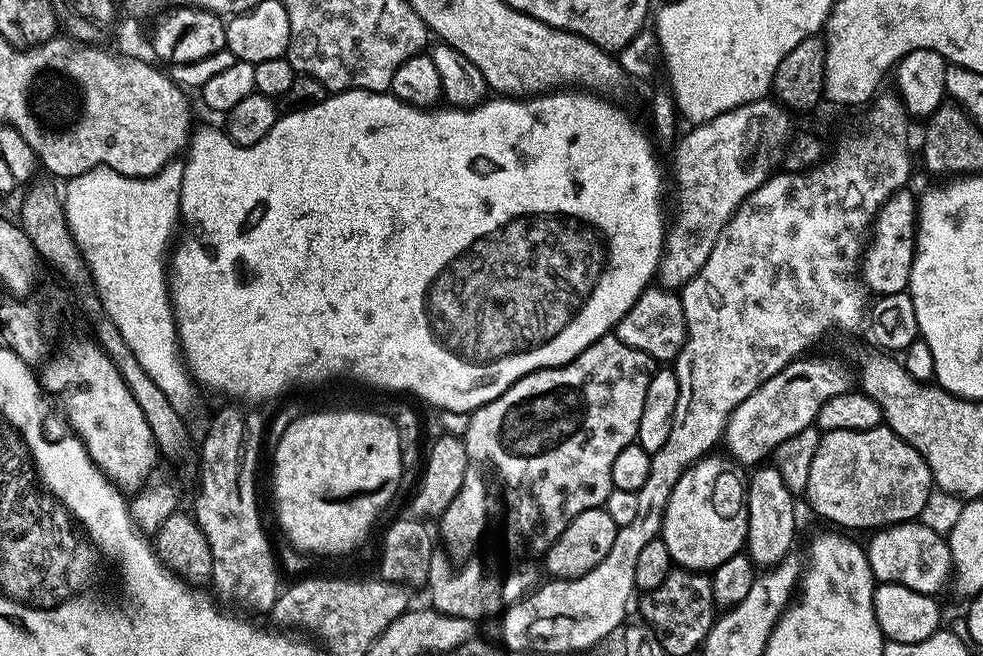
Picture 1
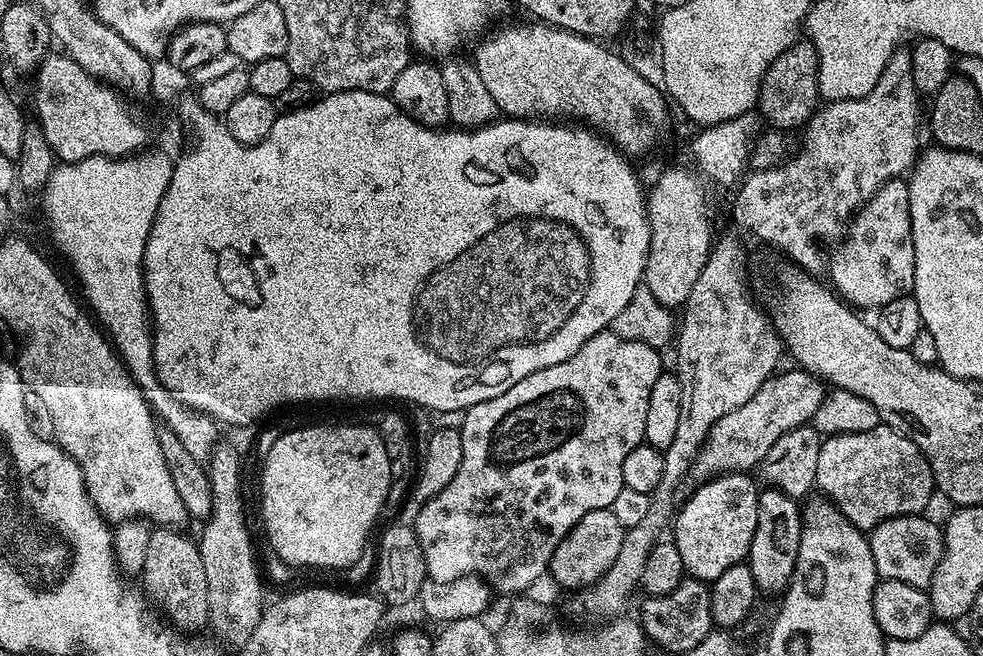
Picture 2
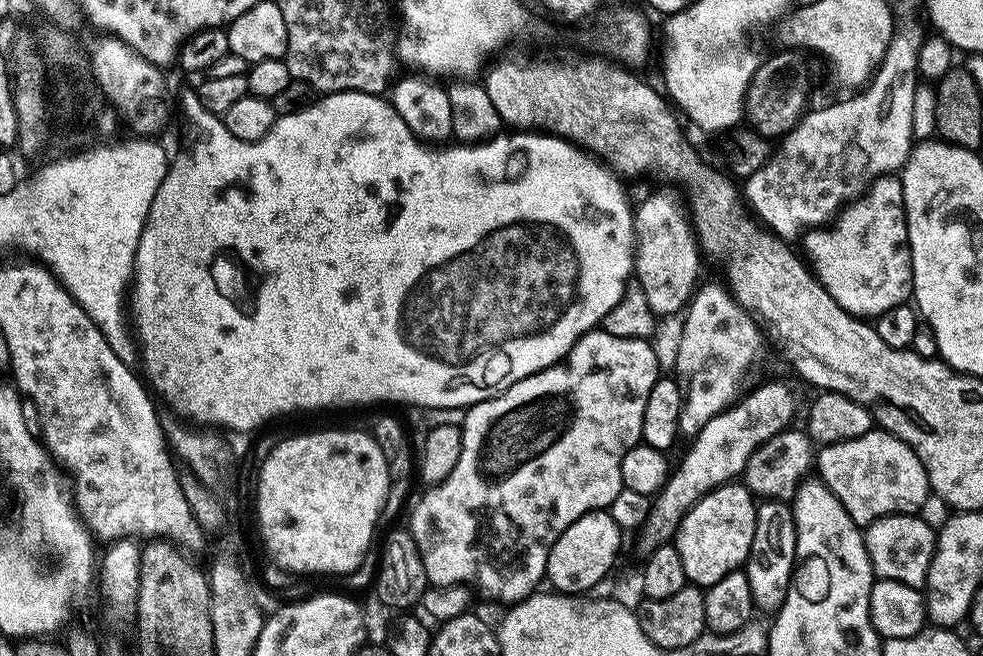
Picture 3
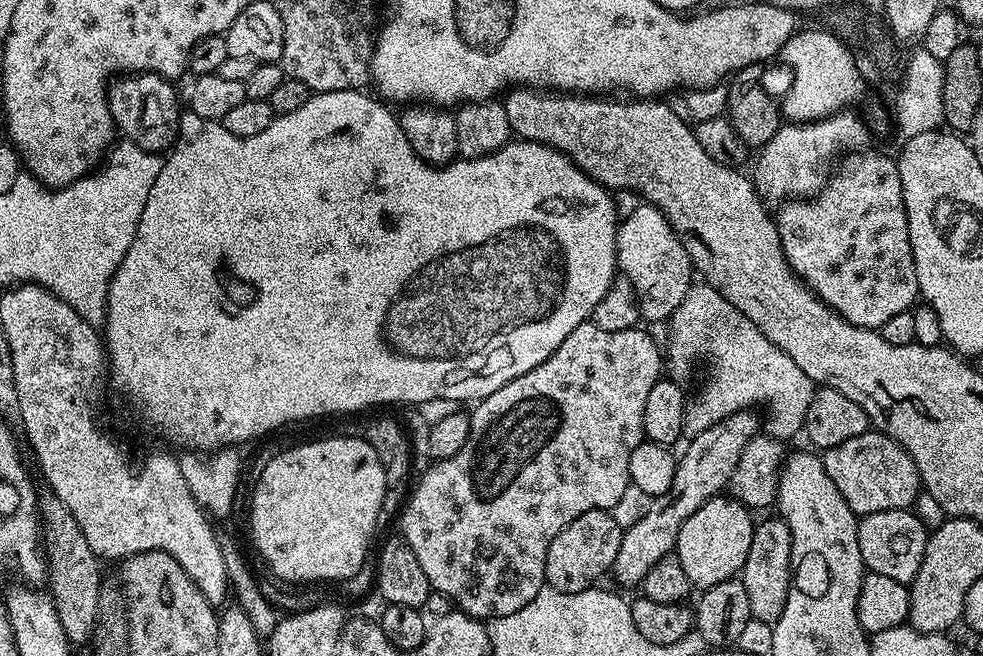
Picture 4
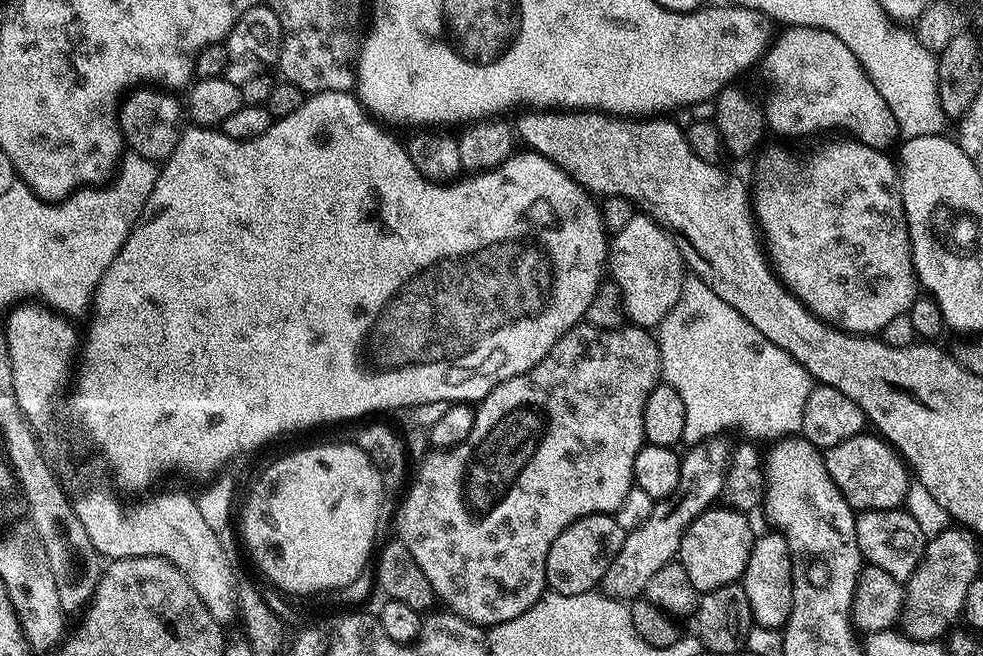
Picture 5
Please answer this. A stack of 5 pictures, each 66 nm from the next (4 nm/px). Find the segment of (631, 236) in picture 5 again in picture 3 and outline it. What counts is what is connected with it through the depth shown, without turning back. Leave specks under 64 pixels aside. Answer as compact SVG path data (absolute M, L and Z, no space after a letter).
M648 196L640 205L635 205L634 276L642 284L656 318L679 313L692 299L701 279L700 260L702 253L696 243L696 233L681 205L679 208L668 196Z

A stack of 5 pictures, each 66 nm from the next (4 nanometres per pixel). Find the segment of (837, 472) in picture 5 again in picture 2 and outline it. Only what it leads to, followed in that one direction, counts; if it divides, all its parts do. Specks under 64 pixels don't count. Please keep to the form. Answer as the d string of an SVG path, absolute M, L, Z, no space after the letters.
M881 426L862 434L821 439L815 487L821 488L855 528L877 528L891 516L914 516L925 511L934 491L932 471L918 446L898 430Z

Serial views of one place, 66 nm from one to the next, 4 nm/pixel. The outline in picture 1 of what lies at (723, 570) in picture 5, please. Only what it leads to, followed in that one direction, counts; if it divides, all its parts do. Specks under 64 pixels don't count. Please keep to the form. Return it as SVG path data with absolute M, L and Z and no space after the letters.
M709 454L686 469L664 511L663 542L684 570L715 570L722 562L741 555L748 542L749 481L745 469L731 458L716 455Z

